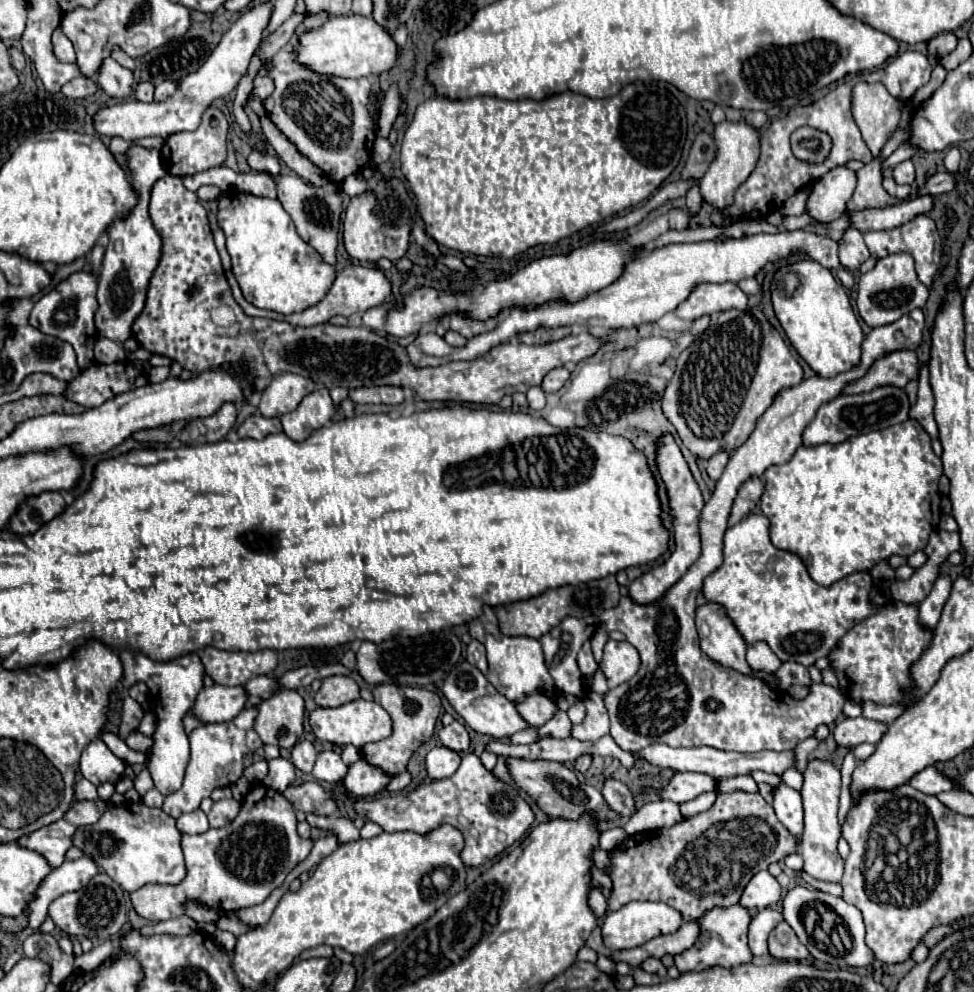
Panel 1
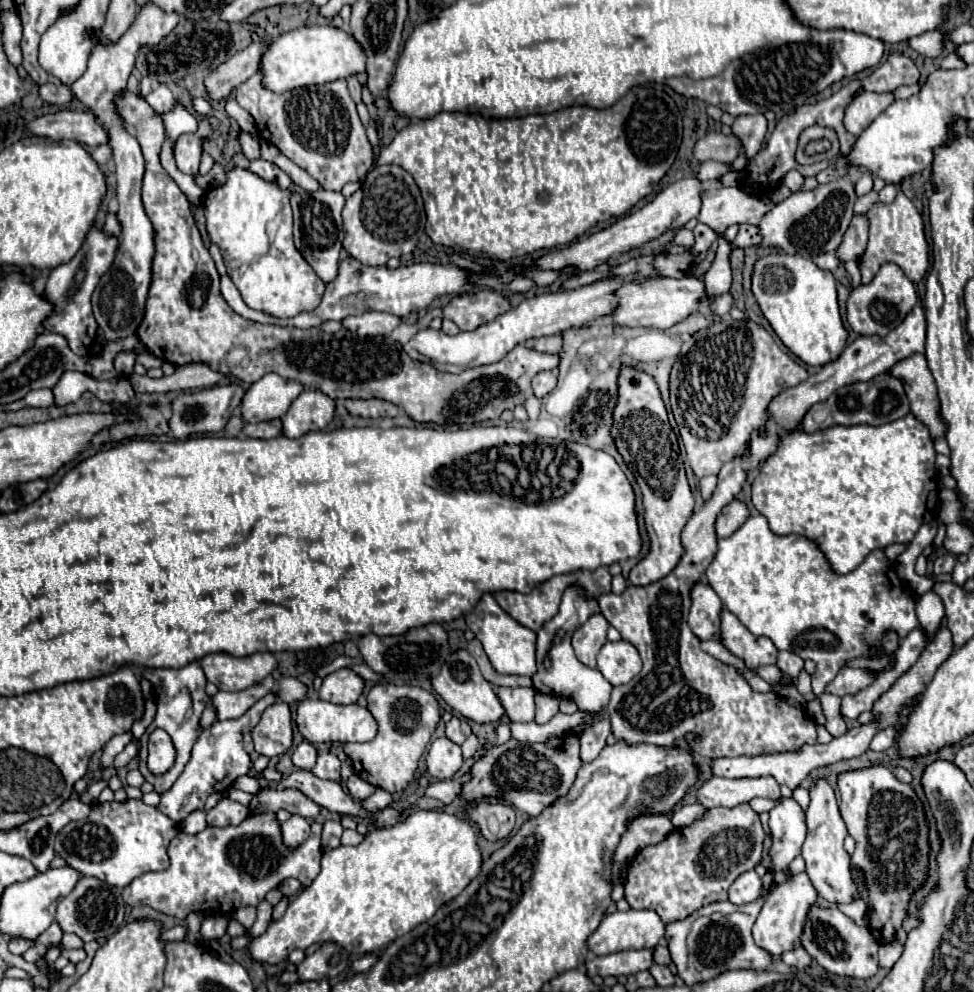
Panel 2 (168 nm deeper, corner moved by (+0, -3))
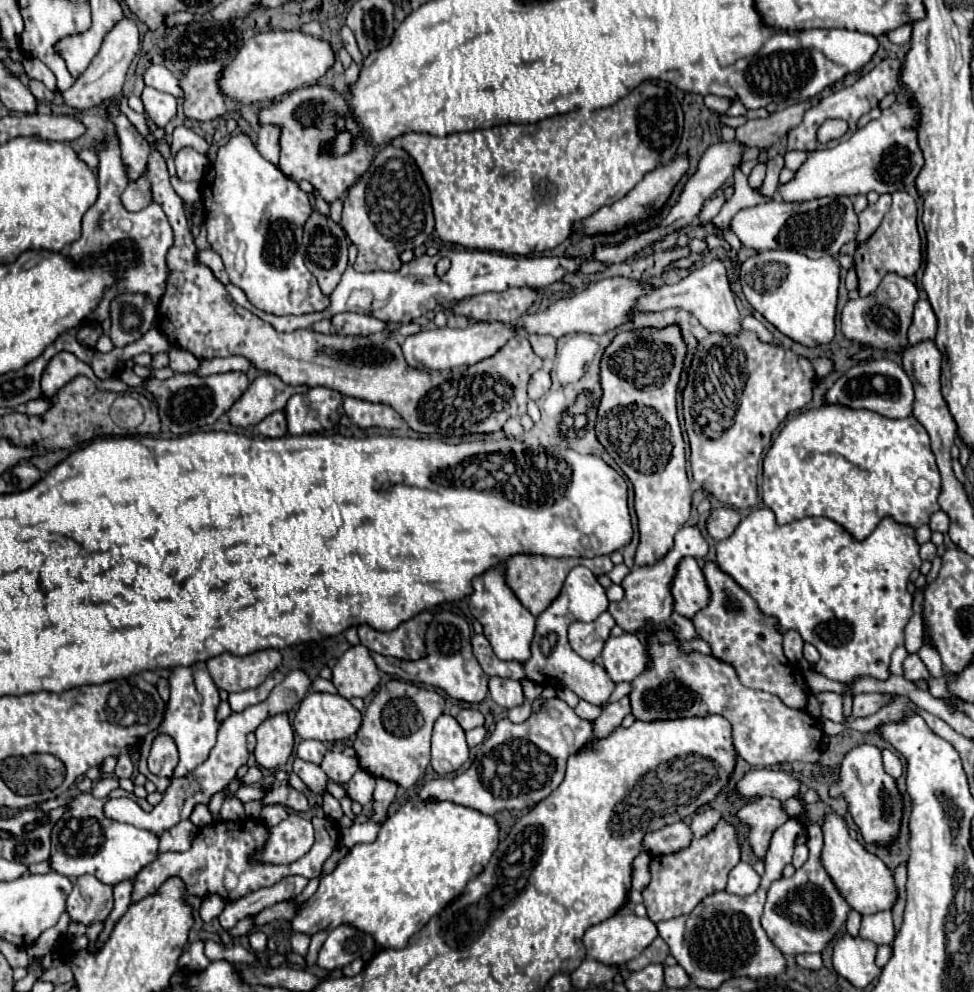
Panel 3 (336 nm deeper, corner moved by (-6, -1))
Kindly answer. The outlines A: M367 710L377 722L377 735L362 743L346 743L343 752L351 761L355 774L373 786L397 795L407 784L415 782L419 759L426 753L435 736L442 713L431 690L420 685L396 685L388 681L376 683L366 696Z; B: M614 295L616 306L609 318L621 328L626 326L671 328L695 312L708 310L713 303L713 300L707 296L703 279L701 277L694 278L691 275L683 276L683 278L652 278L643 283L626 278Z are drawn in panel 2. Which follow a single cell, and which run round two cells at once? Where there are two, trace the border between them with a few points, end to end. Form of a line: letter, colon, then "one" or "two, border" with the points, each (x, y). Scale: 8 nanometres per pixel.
A: one
B: one

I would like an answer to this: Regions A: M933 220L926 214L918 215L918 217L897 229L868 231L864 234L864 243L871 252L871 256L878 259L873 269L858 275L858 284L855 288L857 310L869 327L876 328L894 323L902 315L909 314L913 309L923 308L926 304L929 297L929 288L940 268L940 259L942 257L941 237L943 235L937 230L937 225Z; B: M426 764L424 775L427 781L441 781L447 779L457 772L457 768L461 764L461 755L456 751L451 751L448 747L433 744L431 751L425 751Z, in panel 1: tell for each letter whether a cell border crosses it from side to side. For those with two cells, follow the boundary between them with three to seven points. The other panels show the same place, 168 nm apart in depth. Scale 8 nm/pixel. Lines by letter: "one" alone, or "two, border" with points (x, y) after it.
A: two, border (878, 259), (889, 253), (906, 251), (914, 259), (914, 269), (917, 277), (928, 288)
B: one

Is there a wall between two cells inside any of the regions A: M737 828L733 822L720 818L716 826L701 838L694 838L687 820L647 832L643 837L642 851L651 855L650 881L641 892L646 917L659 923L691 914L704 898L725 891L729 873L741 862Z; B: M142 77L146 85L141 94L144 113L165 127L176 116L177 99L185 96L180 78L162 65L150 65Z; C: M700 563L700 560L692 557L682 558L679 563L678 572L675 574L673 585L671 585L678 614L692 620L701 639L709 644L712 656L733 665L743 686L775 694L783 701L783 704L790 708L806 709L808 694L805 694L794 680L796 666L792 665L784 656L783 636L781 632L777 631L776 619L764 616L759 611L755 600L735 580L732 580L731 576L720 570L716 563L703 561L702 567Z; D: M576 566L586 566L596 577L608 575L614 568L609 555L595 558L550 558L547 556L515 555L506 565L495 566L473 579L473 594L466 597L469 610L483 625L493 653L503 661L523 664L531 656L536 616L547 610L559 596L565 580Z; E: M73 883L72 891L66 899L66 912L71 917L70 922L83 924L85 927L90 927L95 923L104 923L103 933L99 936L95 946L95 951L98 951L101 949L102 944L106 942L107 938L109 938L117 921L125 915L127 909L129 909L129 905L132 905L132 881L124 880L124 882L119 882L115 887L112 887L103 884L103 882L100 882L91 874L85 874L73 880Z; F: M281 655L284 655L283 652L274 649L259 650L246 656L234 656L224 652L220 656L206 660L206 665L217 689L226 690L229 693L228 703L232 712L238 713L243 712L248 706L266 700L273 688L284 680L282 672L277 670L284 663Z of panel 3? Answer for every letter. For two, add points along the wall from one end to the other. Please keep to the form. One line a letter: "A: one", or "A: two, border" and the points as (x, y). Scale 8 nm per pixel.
A: two, border (693, 837), (686, 846), (677, 851), (661, 853), (651, 857)
B: two, border (146, 86), (149, 85), (161, 91), (167, 91), (176, 99)
C: two, border (702, 567), (704, 579), (710, 592), (710, 600), (693, 619)
D: two, border (506, 565), (503, 573), (504, 582), (516, 598), (535, 617)
E: two, border (113, 887), (113, 906), (105, 923)
F: two, border (276, 670), (255, 687), (229, 693)

